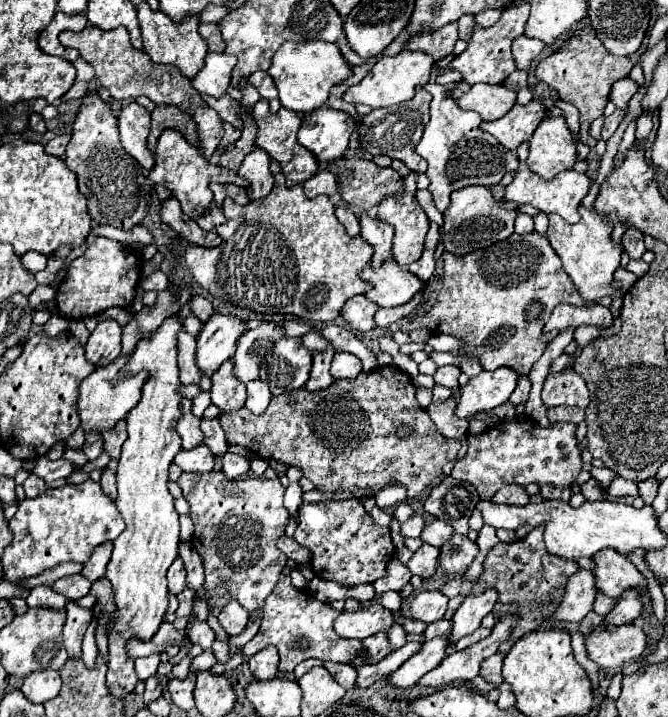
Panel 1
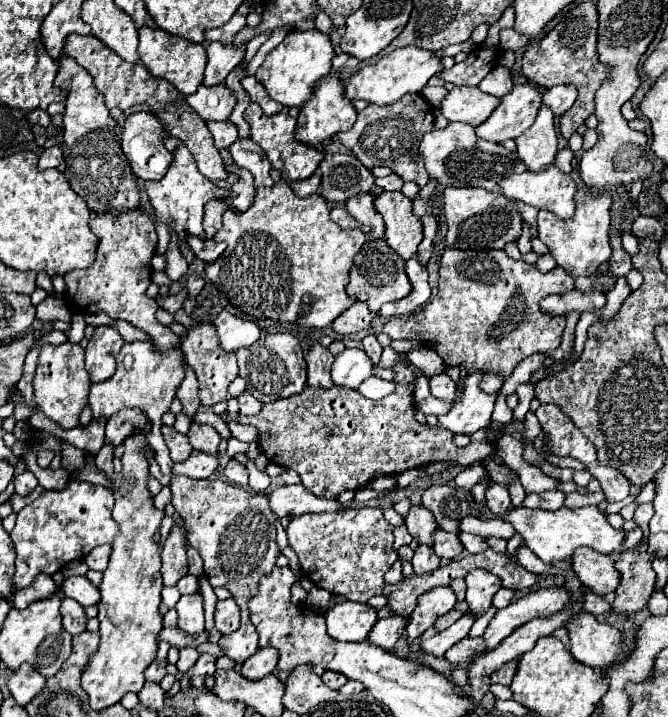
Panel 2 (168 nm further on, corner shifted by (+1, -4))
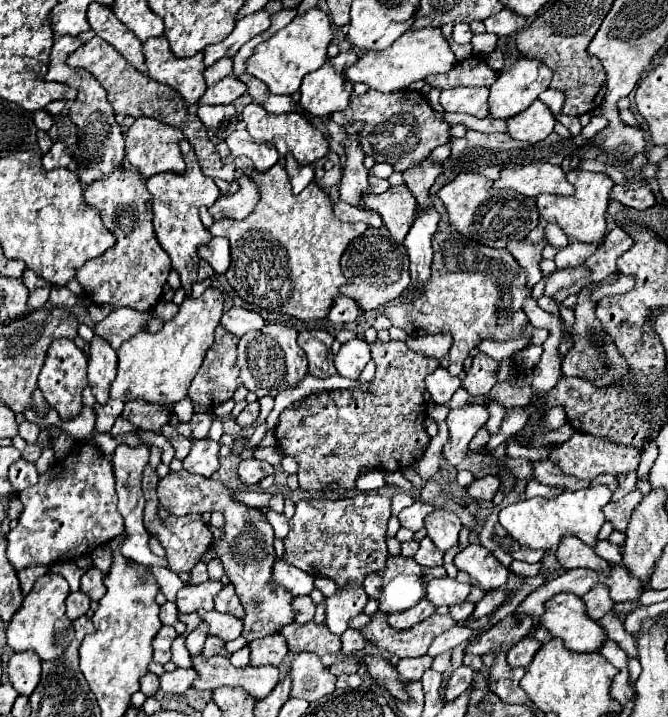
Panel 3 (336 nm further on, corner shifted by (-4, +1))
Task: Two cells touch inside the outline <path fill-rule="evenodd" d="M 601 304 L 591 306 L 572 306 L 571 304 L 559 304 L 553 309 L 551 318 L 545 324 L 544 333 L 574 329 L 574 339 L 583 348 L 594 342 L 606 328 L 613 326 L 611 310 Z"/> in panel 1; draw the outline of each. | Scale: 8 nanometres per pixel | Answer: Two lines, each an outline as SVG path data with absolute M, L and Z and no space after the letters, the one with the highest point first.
M559 304L553 309L551 318L545 324L544 333L576 329L580 326L595 326L595 328L611 328L613 316L611 310L601 304L591 306L572 306L571 304Z
M580 326L574 329L574 339L579 345L578 348L583 348L589 344L589 342L594 342L601 335L603 328L595 328L595 326Z

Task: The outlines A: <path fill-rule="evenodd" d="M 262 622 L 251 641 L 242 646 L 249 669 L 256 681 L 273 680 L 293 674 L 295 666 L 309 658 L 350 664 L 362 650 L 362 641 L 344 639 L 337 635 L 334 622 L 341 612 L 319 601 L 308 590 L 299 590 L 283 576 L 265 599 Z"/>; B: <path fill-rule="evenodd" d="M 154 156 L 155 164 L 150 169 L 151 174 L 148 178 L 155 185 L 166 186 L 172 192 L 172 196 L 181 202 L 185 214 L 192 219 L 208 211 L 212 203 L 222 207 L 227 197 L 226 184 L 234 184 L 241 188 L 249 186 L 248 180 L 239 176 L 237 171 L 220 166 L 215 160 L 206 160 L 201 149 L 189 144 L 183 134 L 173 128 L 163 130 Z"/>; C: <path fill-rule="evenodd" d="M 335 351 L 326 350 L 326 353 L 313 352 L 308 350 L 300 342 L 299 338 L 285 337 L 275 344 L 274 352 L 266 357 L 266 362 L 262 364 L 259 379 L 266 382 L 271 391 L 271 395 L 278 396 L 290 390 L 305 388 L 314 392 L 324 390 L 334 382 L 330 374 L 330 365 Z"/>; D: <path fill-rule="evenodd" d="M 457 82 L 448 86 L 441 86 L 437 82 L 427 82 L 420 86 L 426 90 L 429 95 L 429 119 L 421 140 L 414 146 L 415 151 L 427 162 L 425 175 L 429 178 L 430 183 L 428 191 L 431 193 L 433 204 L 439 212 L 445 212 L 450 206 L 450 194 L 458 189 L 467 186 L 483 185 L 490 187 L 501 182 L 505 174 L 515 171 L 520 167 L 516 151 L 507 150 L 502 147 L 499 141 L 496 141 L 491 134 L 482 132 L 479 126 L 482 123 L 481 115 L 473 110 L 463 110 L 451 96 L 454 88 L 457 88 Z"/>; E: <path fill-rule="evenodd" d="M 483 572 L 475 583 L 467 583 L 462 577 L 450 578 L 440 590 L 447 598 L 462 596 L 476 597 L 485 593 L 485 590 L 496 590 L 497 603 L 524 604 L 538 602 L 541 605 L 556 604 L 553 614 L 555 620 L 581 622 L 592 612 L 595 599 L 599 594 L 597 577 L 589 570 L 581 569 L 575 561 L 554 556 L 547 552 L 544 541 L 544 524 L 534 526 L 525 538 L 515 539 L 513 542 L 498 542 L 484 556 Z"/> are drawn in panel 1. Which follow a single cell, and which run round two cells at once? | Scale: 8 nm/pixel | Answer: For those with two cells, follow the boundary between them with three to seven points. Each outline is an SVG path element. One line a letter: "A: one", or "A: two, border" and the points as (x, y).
A: two, border (247, 658), (259, 649), (272, 645), (278, 651), (279, 656), (278, 676)
B: two, border (225, 184), (217, 181), (211, 181), (208, 184), (208, 188), (212, 193), (212, 202)
C: two, border (313, 352), (312, 365), (304, 387)
D: one
E: two, border (581, 569), (568, 578), (565, 593), (557, 605)

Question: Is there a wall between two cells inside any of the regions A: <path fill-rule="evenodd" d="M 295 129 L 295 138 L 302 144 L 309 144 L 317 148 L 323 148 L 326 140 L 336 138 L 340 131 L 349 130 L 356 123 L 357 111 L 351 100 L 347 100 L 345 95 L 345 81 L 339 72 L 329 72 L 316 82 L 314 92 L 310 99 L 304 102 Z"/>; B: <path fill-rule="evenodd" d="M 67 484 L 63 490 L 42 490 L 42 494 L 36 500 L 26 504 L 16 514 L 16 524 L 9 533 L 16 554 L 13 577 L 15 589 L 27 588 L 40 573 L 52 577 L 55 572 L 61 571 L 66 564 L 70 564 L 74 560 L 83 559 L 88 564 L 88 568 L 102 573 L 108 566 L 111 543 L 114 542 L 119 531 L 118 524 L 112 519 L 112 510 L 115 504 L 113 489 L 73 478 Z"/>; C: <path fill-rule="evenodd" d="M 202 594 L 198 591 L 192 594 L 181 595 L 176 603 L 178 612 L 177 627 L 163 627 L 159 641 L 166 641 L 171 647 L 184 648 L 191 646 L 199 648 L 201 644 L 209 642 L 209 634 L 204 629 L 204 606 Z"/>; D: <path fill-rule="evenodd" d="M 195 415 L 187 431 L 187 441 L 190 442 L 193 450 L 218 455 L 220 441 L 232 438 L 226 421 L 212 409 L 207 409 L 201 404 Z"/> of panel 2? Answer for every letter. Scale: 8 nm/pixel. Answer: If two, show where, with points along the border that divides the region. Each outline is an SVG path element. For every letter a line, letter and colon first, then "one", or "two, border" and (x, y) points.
A: one
B: two, border (110, 543), (97, 545), (82, 558)
C: two, border (176, 627), (189, 633), (203, 630)
D: two, border (194, 421), (209, 424), (221, 439)

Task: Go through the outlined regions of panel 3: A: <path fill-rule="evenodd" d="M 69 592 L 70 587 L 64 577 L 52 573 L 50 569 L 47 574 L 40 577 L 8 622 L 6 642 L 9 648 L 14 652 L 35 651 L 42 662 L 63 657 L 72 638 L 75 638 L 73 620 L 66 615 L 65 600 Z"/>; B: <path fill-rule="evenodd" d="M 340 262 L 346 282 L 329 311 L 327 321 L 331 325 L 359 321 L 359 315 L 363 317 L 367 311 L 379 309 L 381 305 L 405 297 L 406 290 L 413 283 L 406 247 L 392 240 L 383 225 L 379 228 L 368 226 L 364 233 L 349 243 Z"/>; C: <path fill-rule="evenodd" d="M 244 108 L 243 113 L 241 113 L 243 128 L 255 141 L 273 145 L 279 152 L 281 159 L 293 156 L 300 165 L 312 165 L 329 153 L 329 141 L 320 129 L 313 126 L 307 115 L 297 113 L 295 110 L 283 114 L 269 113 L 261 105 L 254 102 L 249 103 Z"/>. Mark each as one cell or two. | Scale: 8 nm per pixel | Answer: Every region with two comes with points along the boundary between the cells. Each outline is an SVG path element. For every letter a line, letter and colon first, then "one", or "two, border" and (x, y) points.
A: one
B: two, border (340, 294), (349, 296), (363, 313)
C: one

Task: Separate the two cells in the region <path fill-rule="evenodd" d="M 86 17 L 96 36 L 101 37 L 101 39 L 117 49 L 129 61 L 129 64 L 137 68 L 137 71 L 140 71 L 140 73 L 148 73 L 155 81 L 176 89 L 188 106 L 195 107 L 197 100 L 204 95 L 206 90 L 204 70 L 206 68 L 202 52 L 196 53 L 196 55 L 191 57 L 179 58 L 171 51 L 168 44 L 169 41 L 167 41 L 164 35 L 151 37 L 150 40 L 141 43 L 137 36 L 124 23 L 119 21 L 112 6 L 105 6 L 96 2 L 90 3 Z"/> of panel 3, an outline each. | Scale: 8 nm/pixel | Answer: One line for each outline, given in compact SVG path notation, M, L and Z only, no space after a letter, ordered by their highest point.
M90 3L86 17L96 36L117 49L130 65L137 68L137 71L147 73L141 41L124 23L119 21L112 6Z
M164 35L142 43L147 73L155 81L176 89L185 104L195 107L206 90L204 55L200 52L179 58L168 43Z

